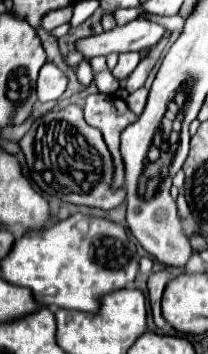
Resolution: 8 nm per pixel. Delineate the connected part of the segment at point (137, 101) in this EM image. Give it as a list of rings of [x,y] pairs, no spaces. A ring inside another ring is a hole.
[[[140,88],[140,90],[136,90],[134,94],[130,94],[126,98],[126,104],[140,116],[142,110],[144,110],[144,106],[146,106],[146,98],[148,98],[148,90],[146,88]]]

